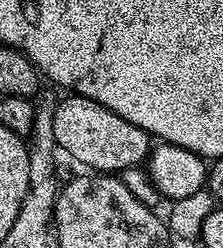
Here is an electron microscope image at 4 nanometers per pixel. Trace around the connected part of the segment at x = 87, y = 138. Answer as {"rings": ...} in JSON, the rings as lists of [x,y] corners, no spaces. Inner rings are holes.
{"rings":[[[67,96],[59,107],[51,110],[51,119],[56,147],[76,158],[83,168],[91,172],[122,172],[138,167],[153,149],[150,134],[88,98]]]}

